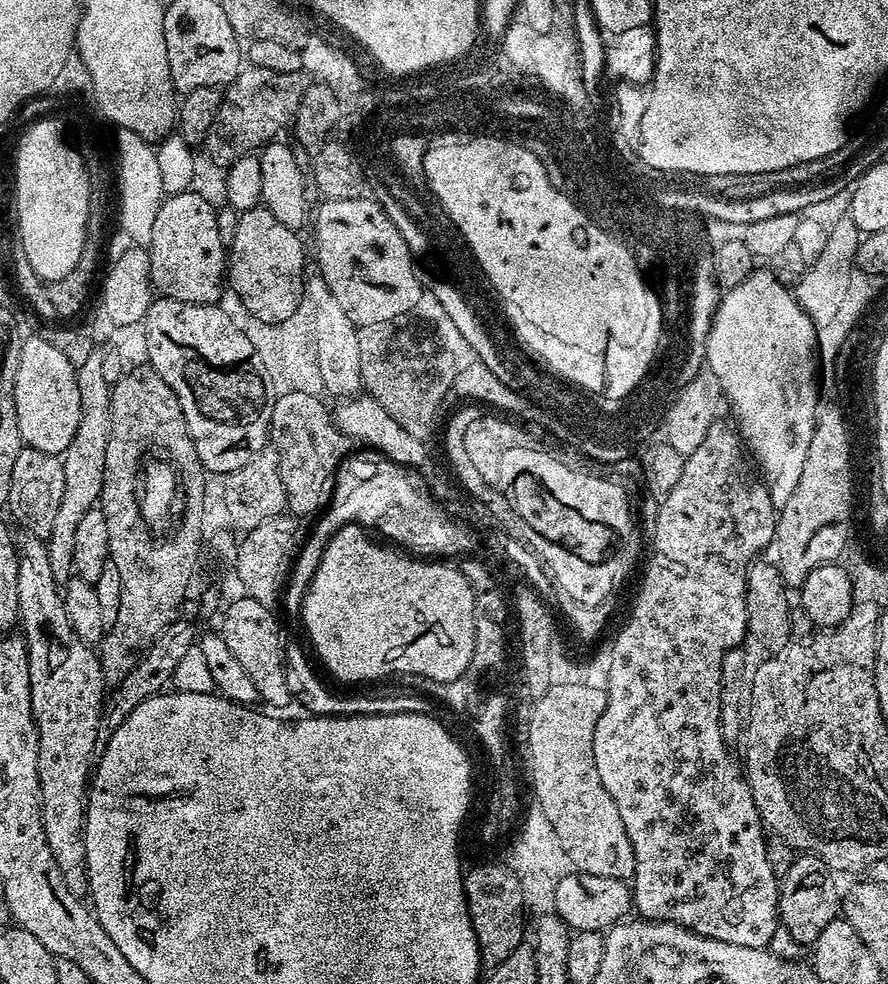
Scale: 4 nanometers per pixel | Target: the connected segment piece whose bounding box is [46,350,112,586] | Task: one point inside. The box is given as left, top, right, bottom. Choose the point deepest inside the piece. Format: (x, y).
(84, 461)

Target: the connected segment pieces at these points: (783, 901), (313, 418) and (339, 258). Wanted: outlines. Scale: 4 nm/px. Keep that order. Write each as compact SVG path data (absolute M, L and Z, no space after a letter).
M800 854L797 855L794 866L790 866L790 870L779 877L778 920L783 931L788 932L797 945L812 945L818 934L822 934L822 930L826 930L826 926L830 926L830 922L841 915L842 896L836 893L836 884L831 875L833 873L828 865L823 864L819 856Z
M315 391L290 393L277 396L272 407L270 444L278 450L280 468L333 468L339 473L344 455L354 447L352 437L345 434L336 424L333 413L316 397Z
M367 195L359 196L358 198L338 198L337 200L330 200L327 198L319 201L320 209L315 209L314 212L314 224L316 220L316 264L318 273L325 279L326 286L330 288L331 294L337 298L339 305L342 306L346 312L347 318L350 318L350 322L360 328L366 326L374 326L378 322L386 322L387 320L393 320L399 316L406 316L409 312L415 308L416 304L422 299L422 291L420 292L420 280L416 277L417 261L412 255L411 249L408 248L406 238L399 232L398 226L390 220L386 214L386 210L379 204L375 198L369 198Z

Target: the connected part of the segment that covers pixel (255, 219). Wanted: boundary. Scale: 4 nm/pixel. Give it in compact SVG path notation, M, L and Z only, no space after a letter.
M257 206L255 208L251 208L250 210L246 210L245 212L239 213L235 217L236 220L236 233L233 234L232 240L230 236L230 251L226 256L226 284L227 287L232 288L241 296L241 302L244 306L246 306L247 310L250 310L250 314L254 316L254 318L260 318L262 322L279 322L283 321L285 317L291 316L294 310L297 310L296 300L301 301L304 297L304 284L306 277L306 269L304 270L304 244L299 240L297 229L295 228L287 228L286 226L282 226L282 222L278 222L278 218L274 218L274 214L270 214L270 210L263 206Z

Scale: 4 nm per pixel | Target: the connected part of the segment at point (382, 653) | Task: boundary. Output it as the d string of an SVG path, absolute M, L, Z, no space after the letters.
M357 523L347 524L335 533L322 554L321 564L317 573L314 574L312 584L304 596L302 617L304 616L304 628L308 631L308 636L312 639L312 644L316 647L316 652L320 655L320 660L337 676L340 680L345 680L348 684L360 684L363 680L380 680L383 676L389 678L397 674L405 676L414 674L415 676L425 676L437 682L450 682L470 666L470 658L474 654L474 626L475 618L475 598L472 588L466 582L466 578L461 574L459 567L450 565L448 562L433 562L428 558L413 558L403 551L391 552L388 548L383 548L380 544L375 544L368 536L361 525Z

